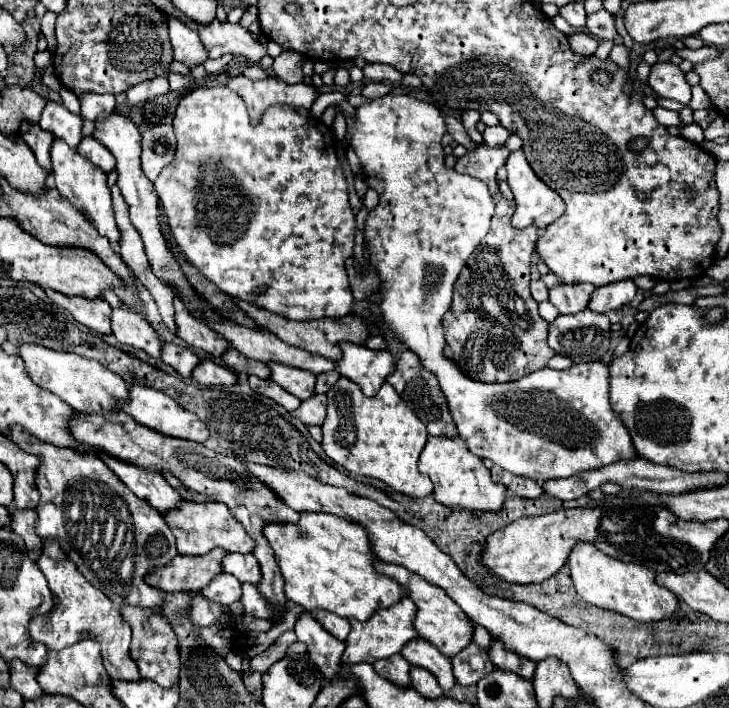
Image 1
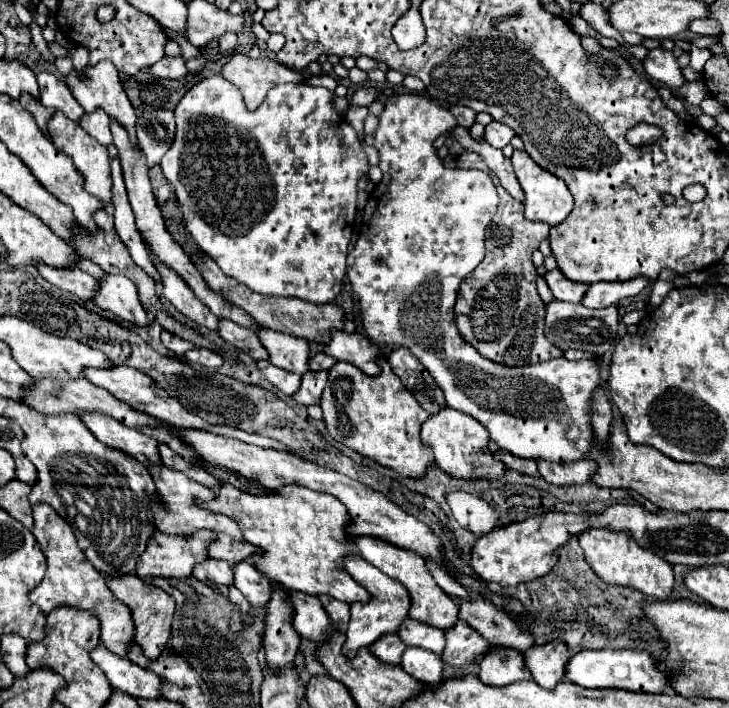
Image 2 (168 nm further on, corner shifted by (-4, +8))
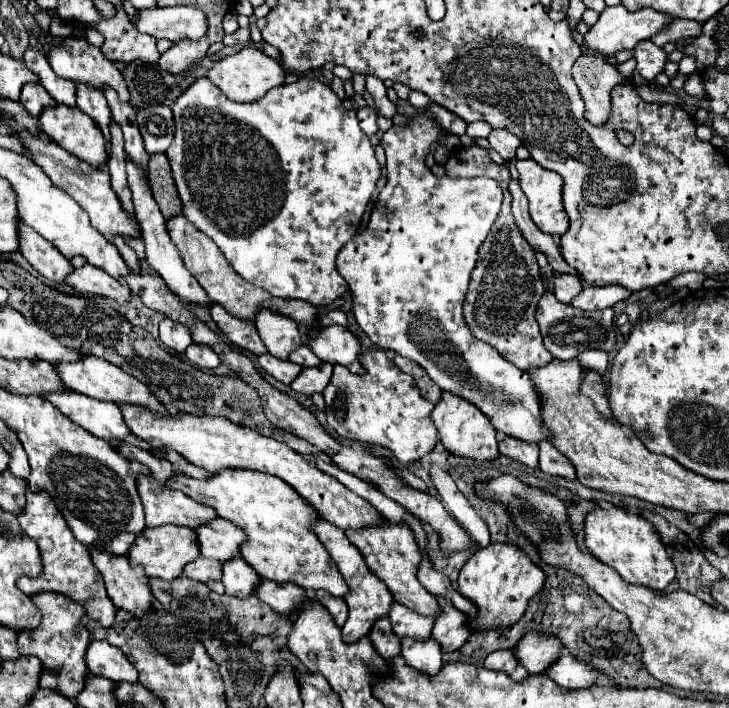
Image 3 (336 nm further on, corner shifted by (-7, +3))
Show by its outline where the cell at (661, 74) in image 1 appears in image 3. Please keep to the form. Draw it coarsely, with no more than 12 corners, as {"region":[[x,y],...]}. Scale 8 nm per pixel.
{"region":[[653,41],[635,49],[637,71],[647,81],[663,73],[667,53]]}

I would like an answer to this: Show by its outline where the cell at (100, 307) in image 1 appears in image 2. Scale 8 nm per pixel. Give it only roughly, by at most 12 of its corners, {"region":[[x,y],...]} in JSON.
{"region":[[36,264],[42,278],[82,300],[92,300],[98,280],[80,268]]}

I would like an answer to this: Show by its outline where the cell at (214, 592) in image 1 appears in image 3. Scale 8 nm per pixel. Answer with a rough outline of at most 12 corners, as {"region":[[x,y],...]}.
{"region":[[199,557],[185,565],[183,575],[193,581],[221,581],[223,565]]}

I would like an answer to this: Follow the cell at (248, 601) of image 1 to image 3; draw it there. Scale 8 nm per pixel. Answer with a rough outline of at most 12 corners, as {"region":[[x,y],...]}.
{"region":[[241,557],[223,563],[225,593],[249,597],[259,575]]}

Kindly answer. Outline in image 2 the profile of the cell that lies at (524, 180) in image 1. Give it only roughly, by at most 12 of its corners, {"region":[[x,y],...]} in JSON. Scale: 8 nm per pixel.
{"region":[[524,150],[512,164],[528,220],[558,226],[572,210],[564,180]]}

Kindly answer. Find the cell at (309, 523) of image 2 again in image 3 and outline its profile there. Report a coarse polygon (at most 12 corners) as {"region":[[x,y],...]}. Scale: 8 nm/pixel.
{"region":[[225,469],[167,485],[213,507],[249,541],[263,579],[347,593],[283,479]]}

